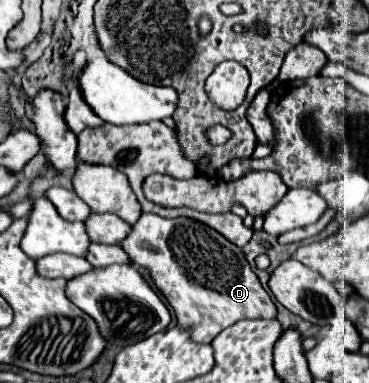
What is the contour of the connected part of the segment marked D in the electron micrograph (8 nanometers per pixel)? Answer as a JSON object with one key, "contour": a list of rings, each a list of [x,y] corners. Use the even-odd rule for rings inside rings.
{"contour":[[[143,213],[133,225],[131,235],[121,243],[121,247],[131,255],[133,263],[149,269],[155,285],[167,297],[167,303],[173,307],[177,323],[189,325],[193,329],[195,341],[199,343],[211,343],[223,329],[227,329],[239,319],[273,319],[277,315],[275,303],[261,287],[257,275],[251,271],[245,253],[205,223],[199,223],[189,217],[165,219],[155,213]]]}

